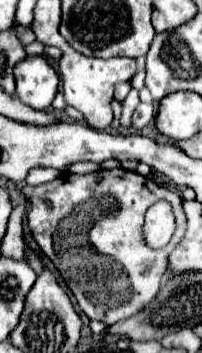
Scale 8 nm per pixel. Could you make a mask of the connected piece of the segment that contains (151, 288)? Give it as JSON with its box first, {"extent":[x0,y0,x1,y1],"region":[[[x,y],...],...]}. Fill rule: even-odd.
{"extent":[22,169,186,327],"region":[[[100,169],[86,175],[62,173],[50,183],[22,189],[30,203],[28,227],[42,253],[56,265],[80,309],[108,327],[116,321],[138,315],[158,293],[166,259],[186,233],[182,197],[150,177],[126,169]],[[166,199],[176,213],[178,231],[166,249],[150,249],[142,237],[144,213],[154,203]]]}

